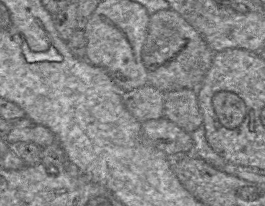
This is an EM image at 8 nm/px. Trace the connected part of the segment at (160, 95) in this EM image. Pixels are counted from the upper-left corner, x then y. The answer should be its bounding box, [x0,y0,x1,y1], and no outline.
[122,85,165,123]

